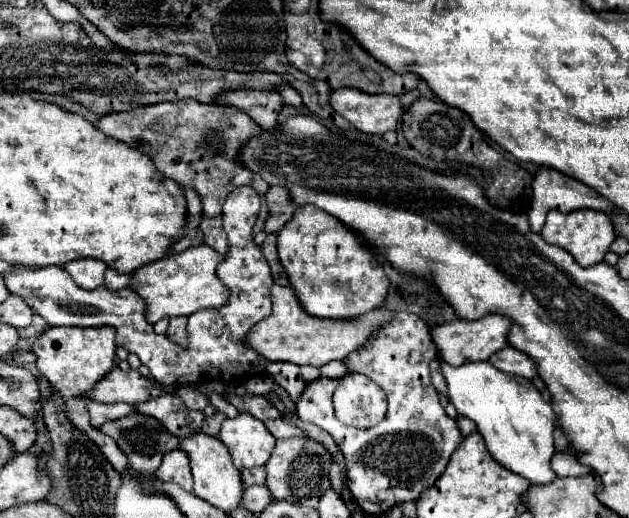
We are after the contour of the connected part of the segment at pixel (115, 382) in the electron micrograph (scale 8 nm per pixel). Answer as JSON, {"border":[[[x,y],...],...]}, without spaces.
{"border":[[[111,370],[103,380],[97,382],[97,386],[91,390],[89,398],[97,402],[127,402],[127,404],[141,404],[149,398],[159,398],[161,394],[167,394],[161,384],[157,384],[151,378],[139,376],[137,370]]]}

